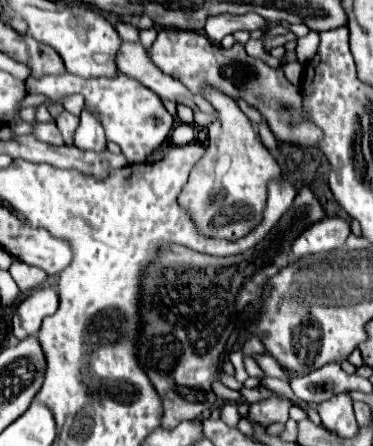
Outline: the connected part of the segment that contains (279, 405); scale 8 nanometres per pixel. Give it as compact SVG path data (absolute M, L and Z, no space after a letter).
M270 396L268 400L260 400L256 404L250 406L248 412L248 420L254 424L260 424L264 428L268 428L274 422L284 424L288 420L288 410L290 410L290 402L286 398L276 398Z

